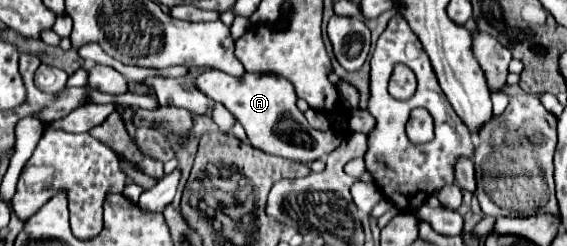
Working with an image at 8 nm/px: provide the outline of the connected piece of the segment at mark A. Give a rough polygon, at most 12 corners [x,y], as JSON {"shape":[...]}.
{"shape":[[205,69],[195,85],[269,155],[325,159],[343,139],[319,131],[283,77]]}

